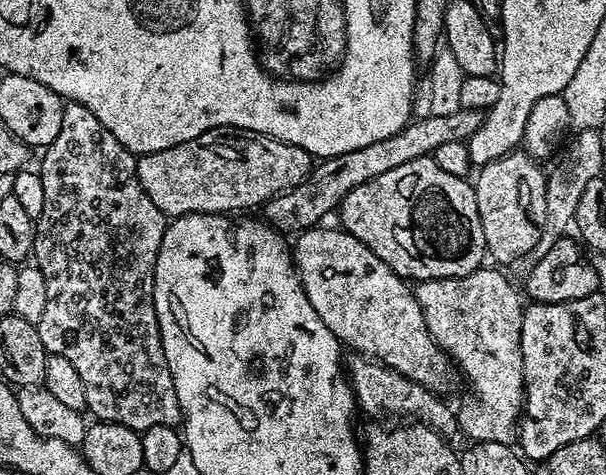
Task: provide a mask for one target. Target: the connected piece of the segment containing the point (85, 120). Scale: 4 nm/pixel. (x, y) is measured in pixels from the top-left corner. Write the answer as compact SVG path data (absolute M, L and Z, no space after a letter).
M67 101L62 108L62 119L60 120L60 132L56 132L56 140L52 140L50 146L45 147L42 158L42 211L36 214L36 229L34 232L34 252L33 261L40 268L40 272L44 276L44 284L48 284L48 301L44 304L44 316L40 316L40 320L36 324L40 332L40 340L44 340L44 348L47 355L55 354L56 356L64 356L64 360L68 360L75 366L76 372L80 372L80 380L84 380L86 385L86 410L94 413L93 417L99 422L115 422L116 424L124 424L128 428L139 432L148 428L156 428L157 426L177 427L182 422L182 409L178 406L178 397L176 396L176 388L172 380L172 372L166 363L164 356L164 344L160 336L160 328L158 327L158 317L156 316L156 308L154 307L154 269L156 268L156 256L160 252L160 240L164 240L164 232L168 225L166 215L160 212L160 208L156 208L156 204L152 204L152 200L148 200L148 192L144 192L144 188L138 182L138 163L135 155L124 148L124 144L120 144L120 140L116 140L116 136L112 136L112 132L108 132L108 128L104 128L104 124L100 124L100 120L96 120L96 116L92 116L92 112L88 112L88 108L84 108L84 104L79 102Z

